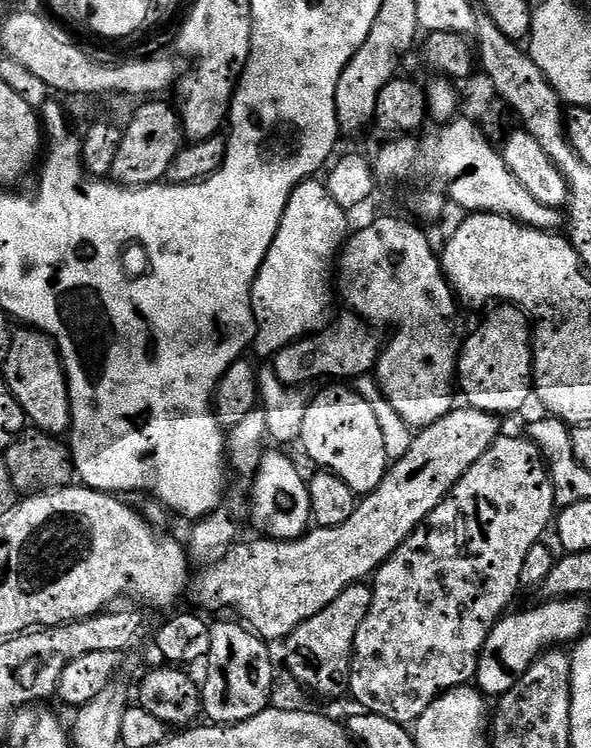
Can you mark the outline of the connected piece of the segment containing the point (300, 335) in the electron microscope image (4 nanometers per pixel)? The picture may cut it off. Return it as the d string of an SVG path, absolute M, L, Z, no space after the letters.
M313 178L303 180L290 194L278 234L260 267L260 273L252 287L252 313L256 323L254 352L260 356L275 357L288 344L304 339L317 327L328 308L328 299L334 296L334 269L337 267L338 253L343 249L349 235L345 209L338 207L328 192L327 183Z

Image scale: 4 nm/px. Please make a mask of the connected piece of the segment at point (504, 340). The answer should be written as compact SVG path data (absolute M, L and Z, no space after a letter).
M496 306L492 313L476 328L476 333L469 335L460 349L458 361L458 388L464 391L469 405L483 412L490 412L497 418L505 418L511 412L520 412L534 396L534 377L532 358L534 355L534 328L529 317L515 306Z

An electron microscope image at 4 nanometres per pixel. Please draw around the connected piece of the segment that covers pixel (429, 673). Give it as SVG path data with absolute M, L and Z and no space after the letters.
M501 434L496 437L495 442L466 470L466 474L450 491L436 509L433 510L420 525L394 550L394 554L375 572L371 577L370 587L372 589L372 601L370 602L370 614L362 618L362 626L358 626L358 634L354 638L354 650L352 651L352 673L348 679L348 690L351 699L356 699L363 711L373 712L379 716L390 718L394 722L405 726L415 725L422 714L433 704L437 698L453 688L463 688L469 682L476 679L476 667L480 661L480 651L484 649L486 638L492 632L492 627L500 623L502 617L509 611L508 608L515 598L516 592L521 591L520 575L522 574L522 561L530 551L530 546L541 543L545 539L544 531L549 531L554 520L554 513L558 505L552 479L548 473L548 466L544 463L544 456L538 450L534 441L528 439L527 435L507 436Z

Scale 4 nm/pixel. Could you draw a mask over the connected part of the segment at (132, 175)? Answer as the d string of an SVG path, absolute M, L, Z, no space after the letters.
M152 98L132 116L132 121L122 128L122 142L118 146L118 155L114 158L111 179L125 188L145 188L148 184L161 183L174 162L174 154L185 143L180 127L179 115L171 103L163 104L163 99Z

